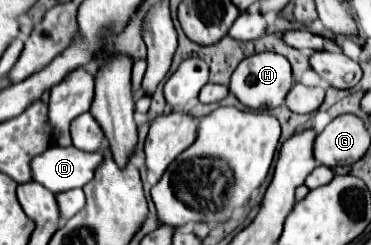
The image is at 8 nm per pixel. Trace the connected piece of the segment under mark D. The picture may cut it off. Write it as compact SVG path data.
M52 145L48 151L32 159L32 179L52 193L84 187L92 181L96 169L104 161L102 153L84 153L76 147Z

